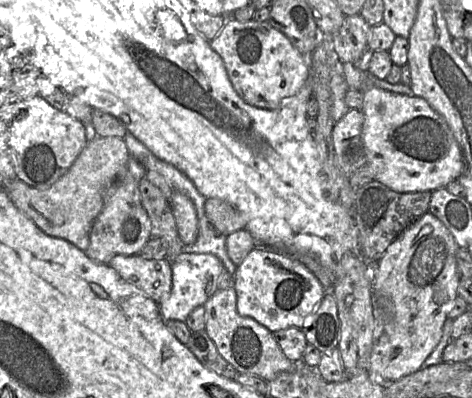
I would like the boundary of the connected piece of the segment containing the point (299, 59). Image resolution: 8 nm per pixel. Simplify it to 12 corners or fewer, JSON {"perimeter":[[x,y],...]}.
{"perimeter":[[268,21],[204,35],[247,104],[273,110],[309,76]]}

